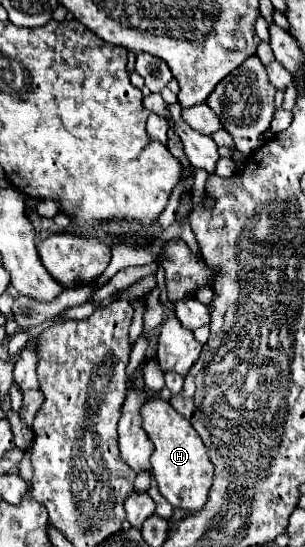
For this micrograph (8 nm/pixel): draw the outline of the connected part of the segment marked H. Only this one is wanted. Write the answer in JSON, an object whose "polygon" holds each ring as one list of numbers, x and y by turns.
{"polygon":[[147,400,141,406,141,426,147,438,153,442,155,452,151,456,153,476,157,480,159,492,165,496,169,504,183,510,201,510,207,502,207,492,213,482,213,464,207,456,207,450,191,426,181,414,173,410,173,406,165,400]]}

